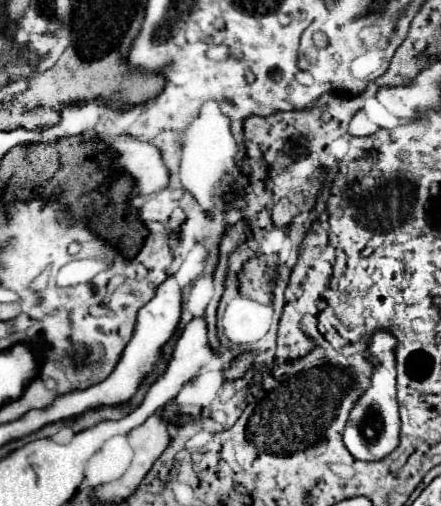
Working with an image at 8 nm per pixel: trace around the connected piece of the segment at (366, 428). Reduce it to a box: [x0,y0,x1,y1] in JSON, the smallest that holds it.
[344,330,402,462]

